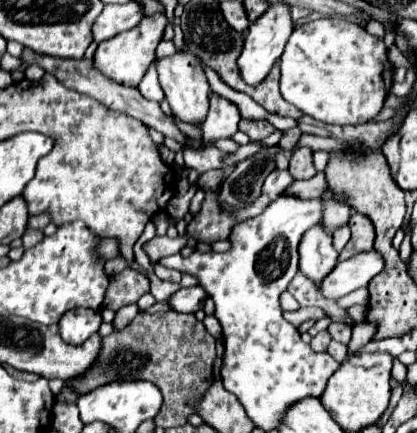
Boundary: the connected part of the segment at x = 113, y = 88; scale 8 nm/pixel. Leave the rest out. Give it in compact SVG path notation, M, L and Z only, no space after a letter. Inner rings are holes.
M25 48L25 50L23 50L23 60L25 60L25 62L29 62L29 64L31 64L31 62L33 62L33 64L39 64L45 72L55 74L55 76L57 76L57 80L59 80L59 82L63 82L65 86L69 86L69 88L73 88L73 90L77 90L77 92L81 92L81 94L87 94L87 96L91 96L91 98L99 100L99 102L101 102L101 104L105 104L107 108L117 110L117 112L121 112L121 114L127 114L127 116L131 116L131 118L141 120L143 124L147 124L149 128L153 128L153 130L161 132L163 136L169 136L169 138L177 140L183 148L191 148L191 150L203 150L203 148L205 148L203 140L199 140L199 138L189 138L187 134L183 134L183 132L177 128L175 120L173 120L169 114L161 112L161 108L159 108L159 104L157 104L157 102L145 100L137 88L121 86L119 82L113 82L113 80L105 78L105 76L103 76L95 66L93 66L93 60L87 60L87 58L81 58L81 60L71 60L71 58L53 58L53 56L45 56L45 54L35 54L35 52L31 52L29 48Z

